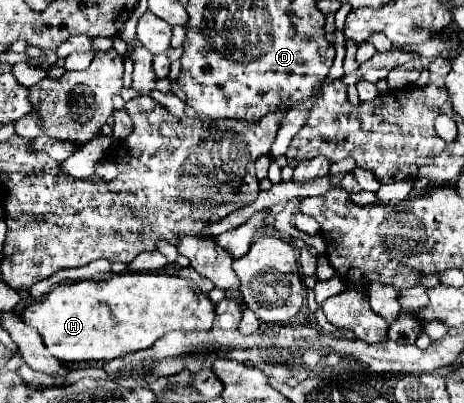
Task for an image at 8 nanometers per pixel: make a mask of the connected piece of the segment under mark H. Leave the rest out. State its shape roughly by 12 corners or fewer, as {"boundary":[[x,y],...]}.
{"boundary":[[186,278],[58,284],[22,320],[58,360],[112,360],[210,330]]}

